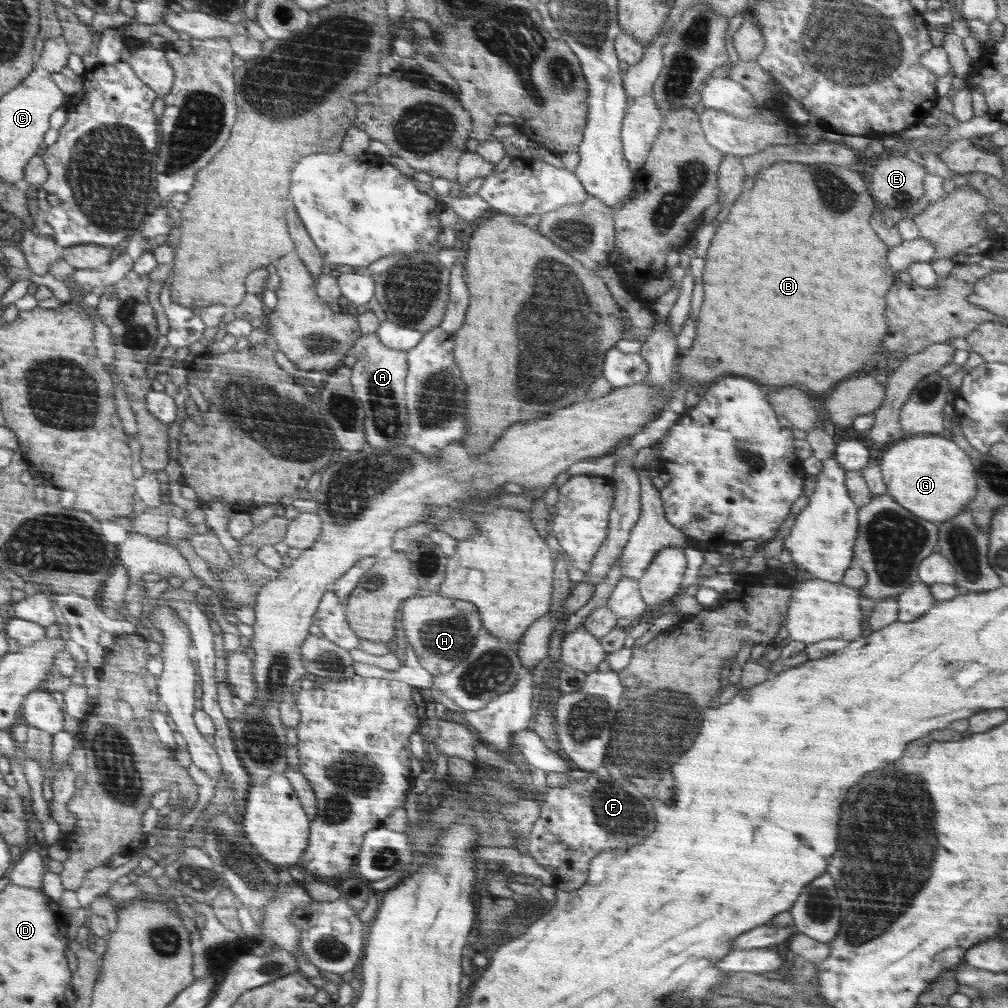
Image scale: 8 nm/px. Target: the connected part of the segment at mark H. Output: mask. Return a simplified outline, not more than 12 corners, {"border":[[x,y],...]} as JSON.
{"border":[[467,600],[403,604],[400,636],[434,677],[462,663],[485,628]]}

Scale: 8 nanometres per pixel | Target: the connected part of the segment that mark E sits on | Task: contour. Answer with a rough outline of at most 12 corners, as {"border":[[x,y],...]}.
{"border":[[879,157],[867,191],[878,205],[910,212],[924,197],[924,165]]}

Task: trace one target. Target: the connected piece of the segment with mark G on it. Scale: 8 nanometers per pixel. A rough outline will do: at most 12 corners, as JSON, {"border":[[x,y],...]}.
{"border":[[947,434],[892,443],[888,495],[921,519],[956,516],[977,470]]}

